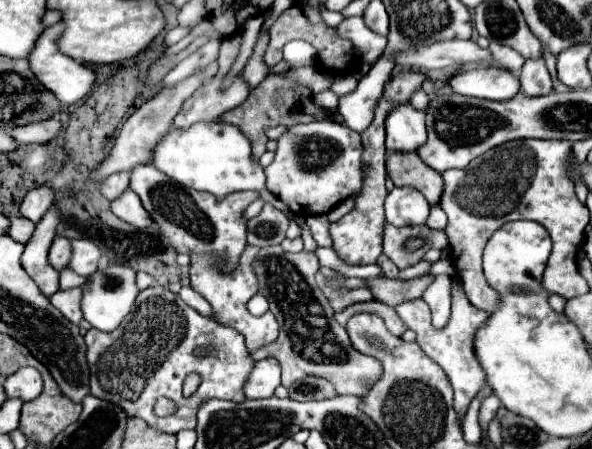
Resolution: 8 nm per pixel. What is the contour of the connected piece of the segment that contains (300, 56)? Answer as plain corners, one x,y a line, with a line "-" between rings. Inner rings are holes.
302,40
288,42
288,44
282,48
282,60
284,60
286,64
290,64
290,68
310,66
310,64
314,62
314,56
316,56
316,50
314,50
308,42
302,42

